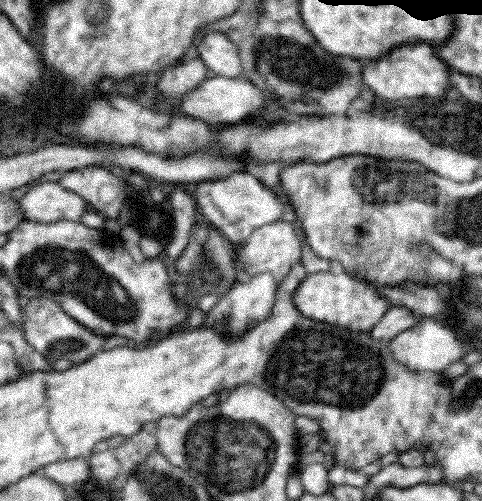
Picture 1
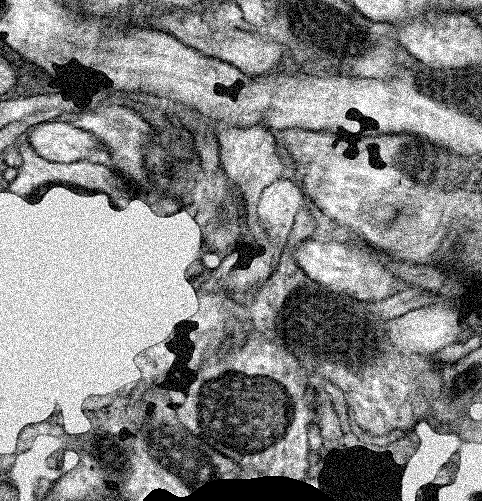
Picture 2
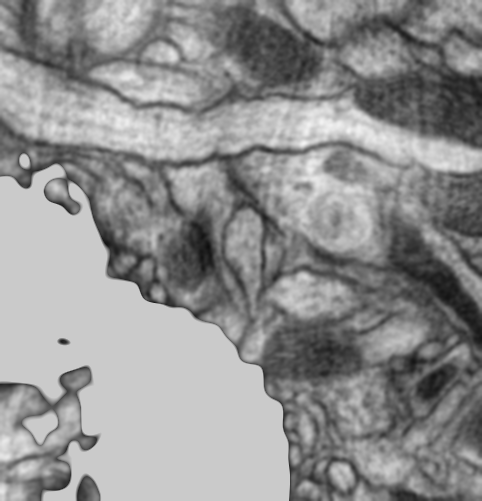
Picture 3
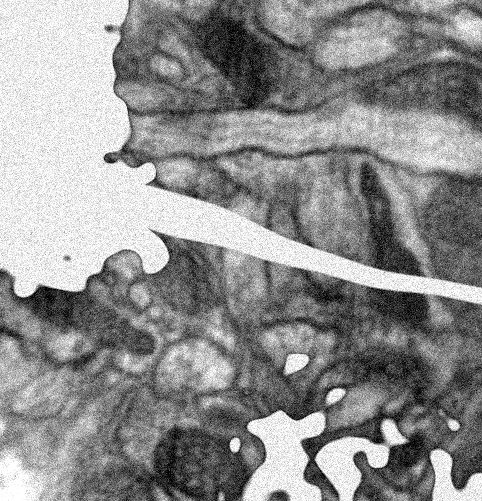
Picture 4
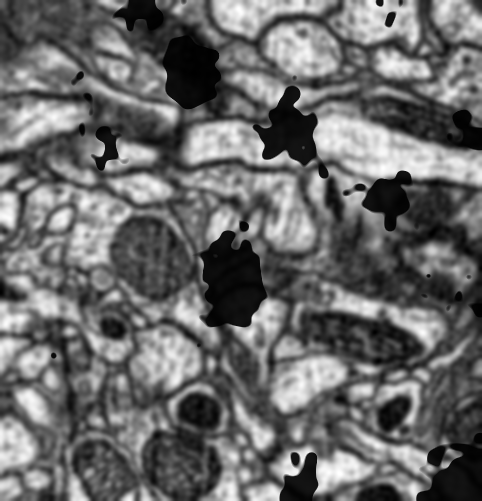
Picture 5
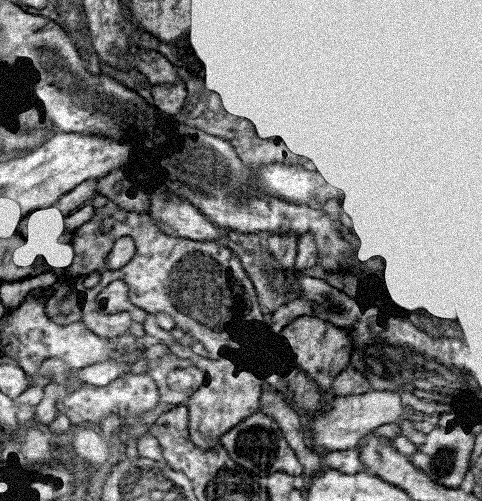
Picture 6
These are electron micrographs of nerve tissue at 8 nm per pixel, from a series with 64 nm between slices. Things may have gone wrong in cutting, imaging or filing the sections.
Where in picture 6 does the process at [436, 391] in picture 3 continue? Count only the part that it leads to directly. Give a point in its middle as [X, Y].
[446, 456]

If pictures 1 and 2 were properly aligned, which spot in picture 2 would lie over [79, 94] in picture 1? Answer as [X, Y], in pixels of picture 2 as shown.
[108, 37]

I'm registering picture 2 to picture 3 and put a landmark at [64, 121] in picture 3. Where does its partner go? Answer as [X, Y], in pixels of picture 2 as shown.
[118, 68]

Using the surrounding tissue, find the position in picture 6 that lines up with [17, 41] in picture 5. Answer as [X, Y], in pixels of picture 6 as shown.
[87, 80]

